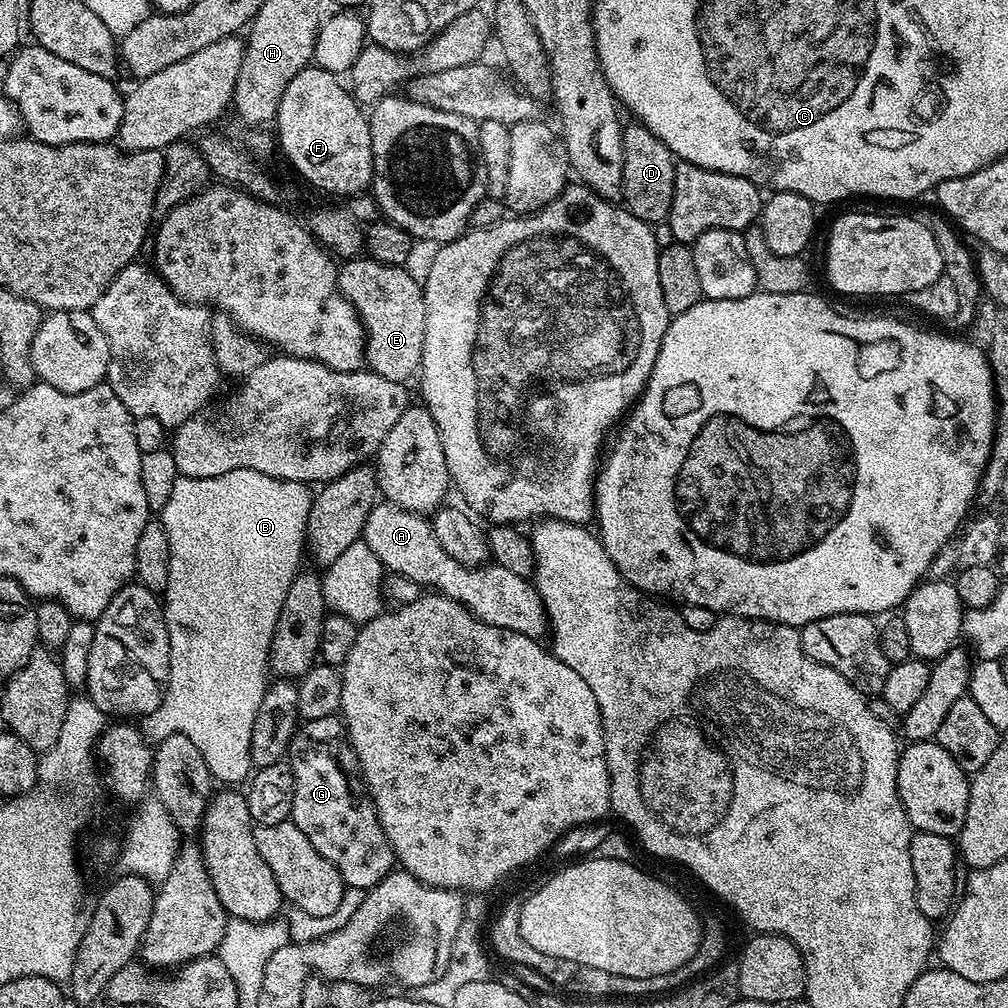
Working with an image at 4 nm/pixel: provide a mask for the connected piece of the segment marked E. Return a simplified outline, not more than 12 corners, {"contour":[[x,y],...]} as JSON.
{"contour":[[339,265],[364,323],[367,367],[404,384],[420,370],[426,302],[409,269]]}

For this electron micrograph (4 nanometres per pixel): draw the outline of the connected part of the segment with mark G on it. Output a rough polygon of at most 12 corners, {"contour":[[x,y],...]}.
{"contour":[[339,715],[297,727],[290,819],[347,887],[393,871],[371,799],[336,761]]}

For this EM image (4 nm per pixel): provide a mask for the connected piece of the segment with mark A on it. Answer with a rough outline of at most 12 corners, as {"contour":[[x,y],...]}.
{"contour":[[378,502],[362,539],[389,573],[490,626],[549,631],[531,579],[468,568],[419,512]]}

